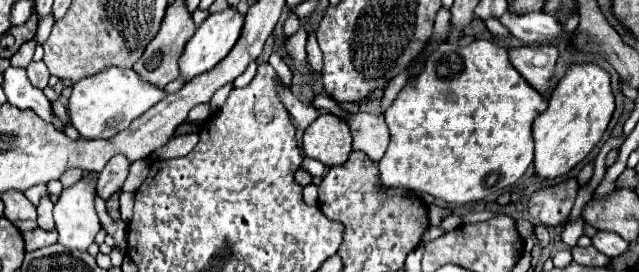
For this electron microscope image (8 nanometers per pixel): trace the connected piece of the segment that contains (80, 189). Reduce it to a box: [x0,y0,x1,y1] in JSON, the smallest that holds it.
[54,174,100,250]

